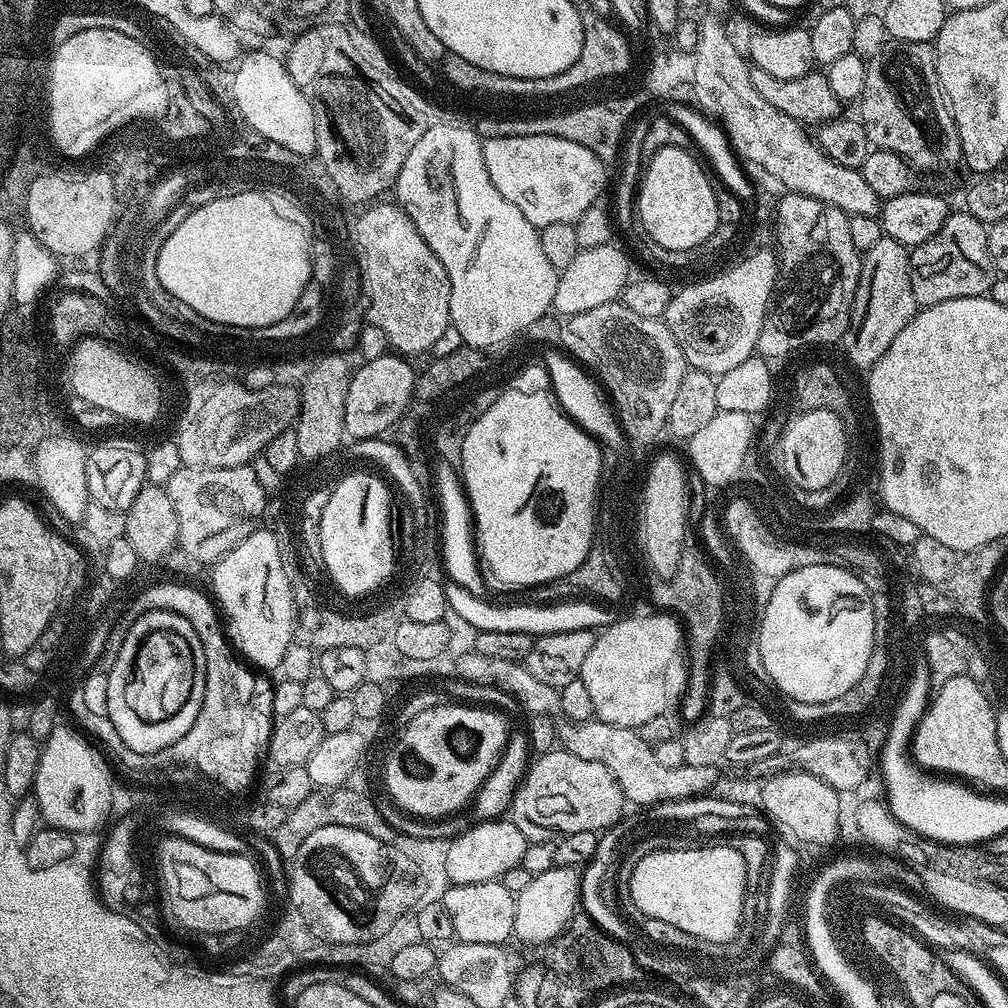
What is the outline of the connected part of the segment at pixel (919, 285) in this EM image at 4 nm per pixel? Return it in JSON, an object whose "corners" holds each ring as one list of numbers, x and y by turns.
{"corners":[[953,211,934,238,909,251,910,290,914,290,917,305,927,306,958,298,989,295,998,273,994,262,990,262,990,250,986,247,987,233,983,222,972,217,968,211]]}

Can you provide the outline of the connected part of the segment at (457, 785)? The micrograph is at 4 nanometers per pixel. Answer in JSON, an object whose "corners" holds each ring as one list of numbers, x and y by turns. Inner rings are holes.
{"corners":[[443,703,431,706,424,716,419,715,411,730,394,740,392,753,384,764,383,787,394,786,396,795,392,800,396,807,416,816,459,813,500,760,510,735,509,721,491,708]]}

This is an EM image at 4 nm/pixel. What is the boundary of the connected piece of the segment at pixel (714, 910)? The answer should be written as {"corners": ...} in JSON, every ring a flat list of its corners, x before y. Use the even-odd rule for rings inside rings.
{"corners":[[706,846,703,852,651,852,636,861,626,894,641,917,670,922,698,938,730,938,739,917,742,862,725,846]]}

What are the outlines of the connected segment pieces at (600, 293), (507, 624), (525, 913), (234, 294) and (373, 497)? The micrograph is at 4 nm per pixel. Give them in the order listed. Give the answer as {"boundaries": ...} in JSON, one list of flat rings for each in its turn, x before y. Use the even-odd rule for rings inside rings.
{"boundaries":[[[609,242,593,248,581,248,578,254,574,254,574,262,570,262,570,266,559,269,552,308,560,318,583,314,586,310,594,310,594,306,606,306,619,301,620,293,628,285,630,273,627,254,614,245]],[[445,583,448,607,455,613,470,622,478,632,486,630,518,630,518,634,530,634,532,637,545,636,546,634,562,634,570,630,603,630,609,625,609,614,600,612,600,609,587,606,580,598,564,598,560,604,552,602,493,602,484,600,480,596,470,594,460,584]],[[556,866,550,870,542,870,542,874,533,876,528,885,516,893,516,905,514,906,514,936,518,941,525,940,528,944,540,944,546,946,558,934,564,932,566,925,577,915,578,905,581,903,580,885,582,876,575,868]],[[262,192,238,193,233,197,218,198,212,202,207,202,201,208,194,209,188,217,164,242,160,253,157,256,156,276,161,289,169,292,180,304,187,302,193,308,199,308,204,312,205,317,214,322,225,324,226,326,246,326,247,328,261,328,282,322,294,310,302,290,308,284,312,276,311,254,308,252,308,240,302,237,299,230,299,223,292,221,290,217,283,216,274,205,271,204,269,197]],[[352,472,342,477,331,489,330,500,322,510,321,550,325,569,332,583,348,592,371,588,388,572,388,520,393,514,394,500,388,497,389,485,379,478,368,472]]]}

